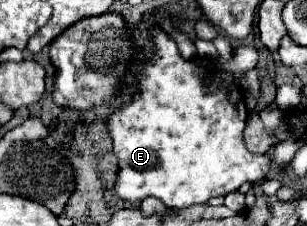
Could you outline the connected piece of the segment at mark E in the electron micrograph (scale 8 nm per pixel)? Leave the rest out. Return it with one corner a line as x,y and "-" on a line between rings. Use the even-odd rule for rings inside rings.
153,31
155,53
141,69
139,93
117,107
109,115
109,131
113,137
113,151
119,163
113,193
125,203
137,203
145,197
157,197
165,207
181,209
197,203
207,203
213,197
237,191
245,181
263,181
271,169
269,155
249,153
243,145
243,127
247,121
245,97
239,89
231,91
205,91
203,79
211,71
213,63
203,59
187,61
179,55
175,41
163,33

